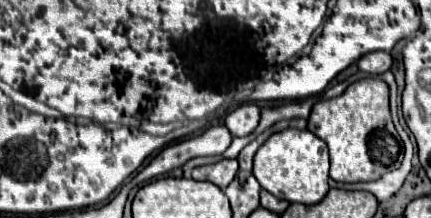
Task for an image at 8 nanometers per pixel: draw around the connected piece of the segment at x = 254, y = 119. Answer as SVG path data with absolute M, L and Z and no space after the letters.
M245 103L227 115L225 125L233 137L245 137L255 131L259 121L261 121L261 109L255 103Z

